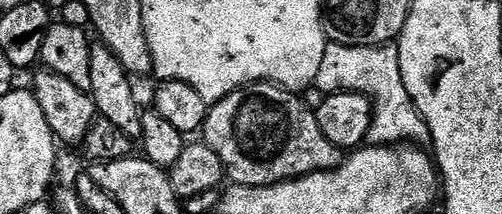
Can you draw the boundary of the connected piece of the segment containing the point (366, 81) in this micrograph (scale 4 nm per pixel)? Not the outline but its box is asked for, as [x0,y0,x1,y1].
[314,43,421,146]

